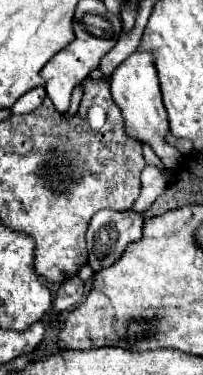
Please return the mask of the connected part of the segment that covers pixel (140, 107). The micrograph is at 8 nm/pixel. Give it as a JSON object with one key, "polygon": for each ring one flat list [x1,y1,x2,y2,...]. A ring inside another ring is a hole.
{"polygon":[[134,50,118,68,114,68,110,76,110,88,112,88,112,98,122,110,122,116,126,120,126,132,138,138,140,142,148,142,168,170,175,170,183,165,184,156,164,140,164,134,168,132,168,118,162,104,154,56,150,52]]}

